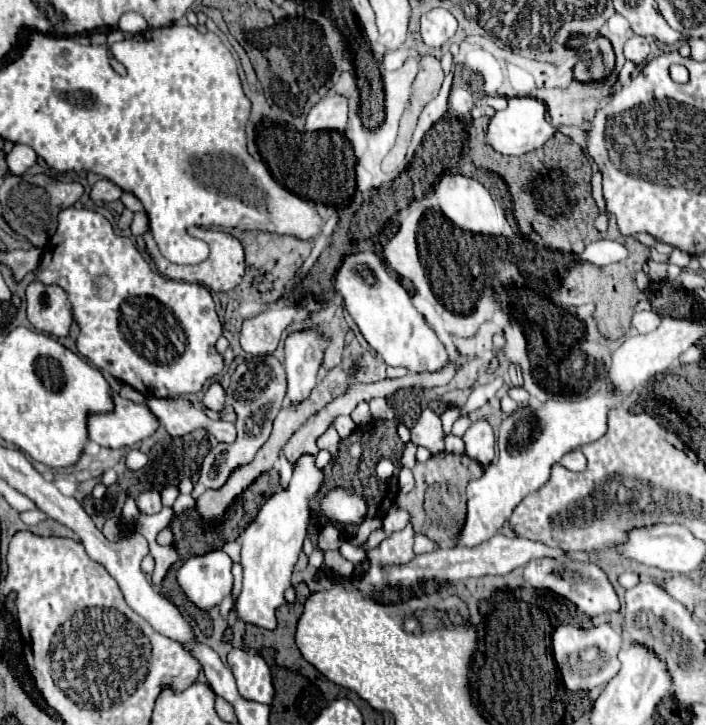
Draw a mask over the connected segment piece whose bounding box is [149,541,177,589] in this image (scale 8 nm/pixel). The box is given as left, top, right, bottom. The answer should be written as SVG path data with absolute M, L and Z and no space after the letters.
M157 541L149 543L149 553L155 559L155 571L151 575L151 581L155 585L155 589L159 589L167 569L177 561L177 551L171 545L159 545Z

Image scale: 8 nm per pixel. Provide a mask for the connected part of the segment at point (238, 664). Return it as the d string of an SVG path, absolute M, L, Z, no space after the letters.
M233 649L227 659L229 659L229 667L237 679L239 693L245 699L271 705L275 689L273 689L271 671L269 671L265 659L261 655L249 653L245 649Z

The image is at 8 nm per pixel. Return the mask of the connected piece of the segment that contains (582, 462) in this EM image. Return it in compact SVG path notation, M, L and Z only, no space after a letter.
M573 451L573 453L569 453L569 455L565 455L561 459L561 465L567 467L569 471L585 471L587 459L585 459L585 455L581 451Z

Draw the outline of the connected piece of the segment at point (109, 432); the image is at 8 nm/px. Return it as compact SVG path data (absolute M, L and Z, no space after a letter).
M113 393L111 413L89 413L87 431L89 439L109 449L133 447L157 429L157 419L143 403L133 403Z

